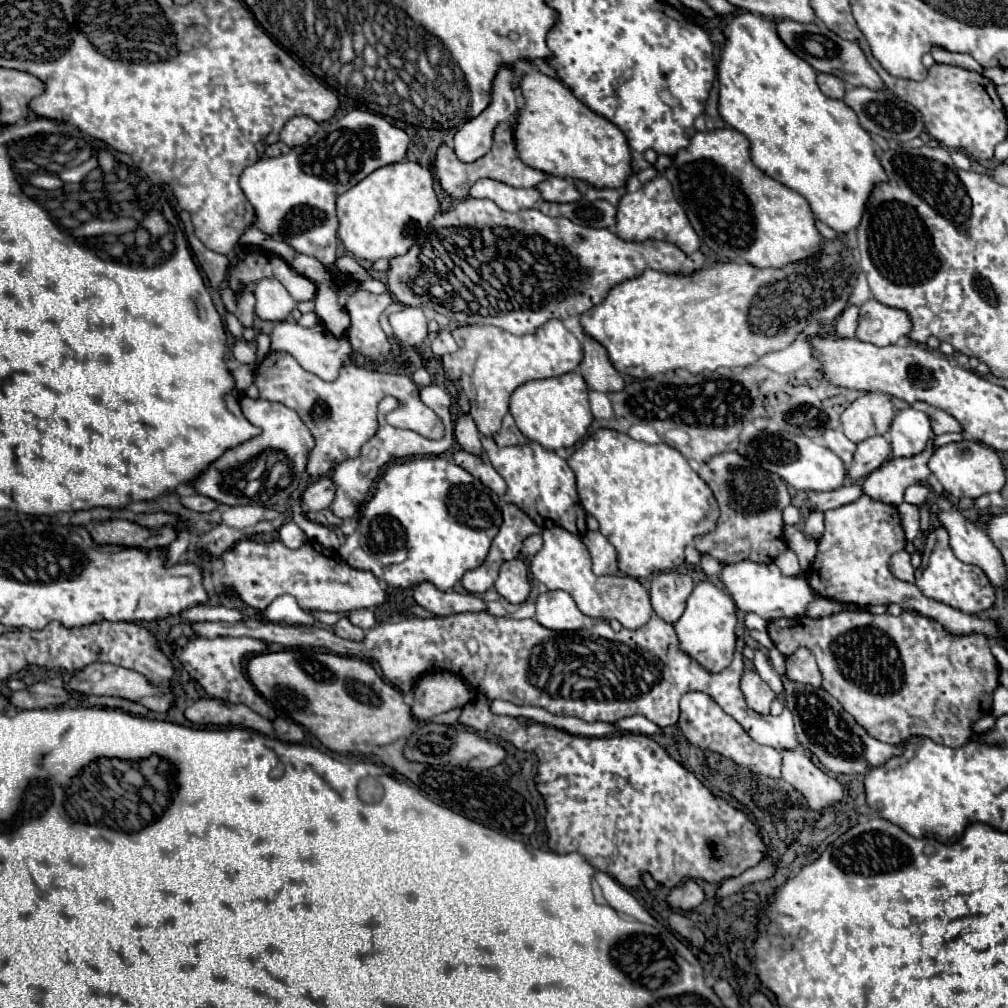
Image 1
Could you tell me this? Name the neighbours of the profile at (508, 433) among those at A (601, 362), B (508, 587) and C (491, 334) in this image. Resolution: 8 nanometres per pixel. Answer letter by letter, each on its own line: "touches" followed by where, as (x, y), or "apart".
A: apart
B: apart
C: touches (501, 425)

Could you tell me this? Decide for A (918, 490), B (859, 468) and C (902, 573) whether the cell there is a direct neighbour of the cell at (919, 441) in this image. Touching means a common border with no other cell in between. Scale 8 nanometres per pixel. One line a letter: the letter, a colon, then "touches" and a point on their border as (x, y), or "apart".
A: apart
B: touches (890, 445)
C: apart

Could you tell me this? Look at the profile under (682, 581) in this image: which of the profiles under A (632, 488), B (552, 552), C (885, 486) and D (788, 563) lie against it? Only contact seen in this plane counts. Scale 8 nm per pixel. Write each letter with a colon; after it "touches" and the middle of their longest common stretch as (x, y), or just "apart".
A: touches (664, 571)
B: touches (650, 599)
C: apart
D: apart

